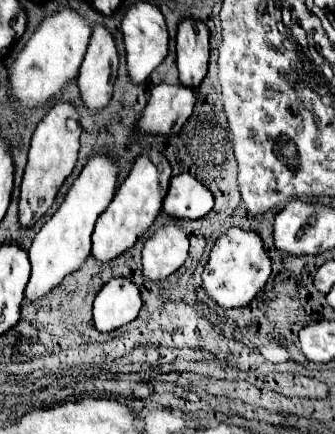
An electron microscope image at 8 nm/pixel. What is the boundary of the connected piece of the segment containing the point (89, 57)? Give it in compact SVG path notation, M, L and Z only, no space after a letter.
M95 24L77 78L81 96L89 110L99 110L111 100L113 80L117 76L117 62L119 56L111 32L105 26Z

